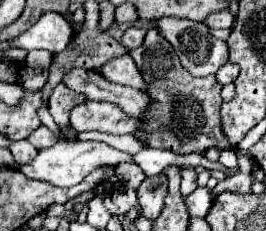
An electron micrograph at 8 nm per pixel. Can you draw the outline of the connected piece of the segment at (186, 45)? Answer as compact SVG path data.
M161 17L161 19L153 21L153 27L159 31L159 35L163 35L173 45L175 55L179 57L181 65L187 71L191 71L191 75L197 75L197 77L215 75L219 71L219 67L223 67L227 63L227 57L229 57L227 43L221 39L215 39L209 33L209 27L205 23L191 21L191 19L177 19L177 17Z

